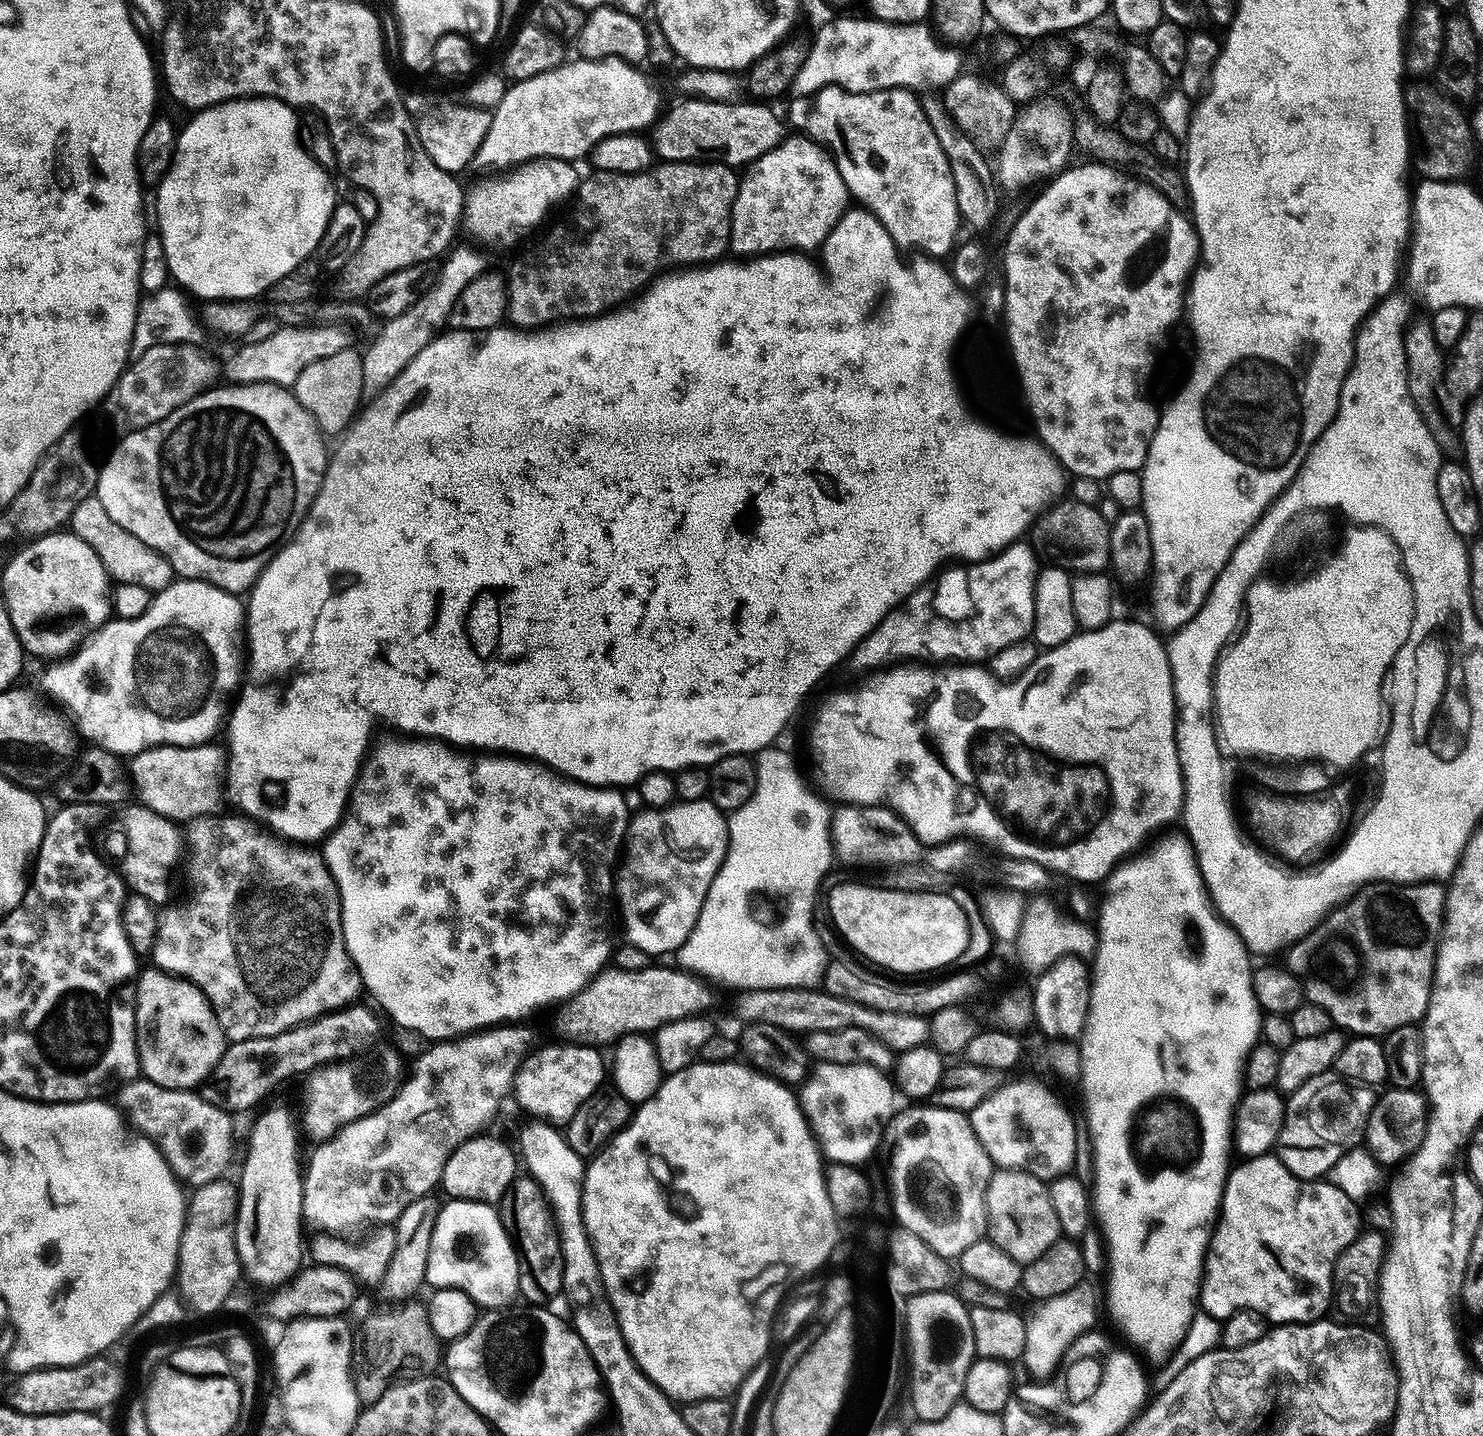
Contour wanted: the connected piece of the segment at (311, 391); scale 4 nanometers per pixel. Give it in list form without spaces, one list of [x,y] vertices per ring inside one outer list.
[[[349,346],[338,350],[338,354],[330,354],[330,358],[318,358],[318,362],[310,362],[298,374],[294,385],[294,395],[298,402],[314,418],[325,437],[336,438],[356,419],[365,399],[364,379],[362,378],[362,355]]]

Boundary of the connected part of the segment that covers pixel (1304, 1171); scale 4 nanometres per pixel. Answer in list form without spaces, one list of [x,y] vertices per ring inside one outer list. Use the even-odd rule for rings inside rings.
[[[1325,1079],[1323,1082],[1308,1080],[1303,1086],[1302,1095],[1299,1097],[1301,1100],[1296,1104],[1296,1137],[1292,1140],[1290,1167],[1302,1180],[1315,1180],[1331,1173],[1333,1162],[1338,1159],[1342,1150],[1361,1147],[1366,1122],[1370,1118],[1370,1110],[1376,1104],[1377,1093],[1371,1087],[1353,1086],[1343,1079],[1333,1079]],[[1320,1148],[1328,1148],[1329,1160],[1324,1160],[1324,1152]]]

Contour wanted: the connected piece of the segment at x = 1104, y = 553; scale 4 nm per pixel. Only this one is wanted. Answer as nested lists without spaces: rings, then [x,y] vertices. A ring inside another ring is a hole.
[[[1071,498],[1059,501],[1051,510],[1039,517],[1040,540],[1048,552],[1061,556],[1063,567],[1073,573],[1104,572],[1110,564],[1110,538],[1113,529],[1102,518],[1095,504],[1083,504]]]

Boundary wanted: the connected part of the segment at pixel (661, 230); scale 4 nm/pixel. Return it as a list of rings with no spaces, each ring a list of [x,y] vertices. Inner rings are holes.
[[[669,160],[653,163],[644,172],[622,174],[596,170],[591,174],[593,176],[585,175],[579,181],[571,201],[572,213],[568,221],[550,229],[544,241],[537,246],[536,260],[516,260],[506,271],[507,319],[521,330],[539,330],[560,321],[599,316],[623,305],[631,292],[639,293],[657,274],[681,266],[716,262],[723,257],[720,255],[724,251],[729,251],[732,207],[740,180],[728,165]]]

